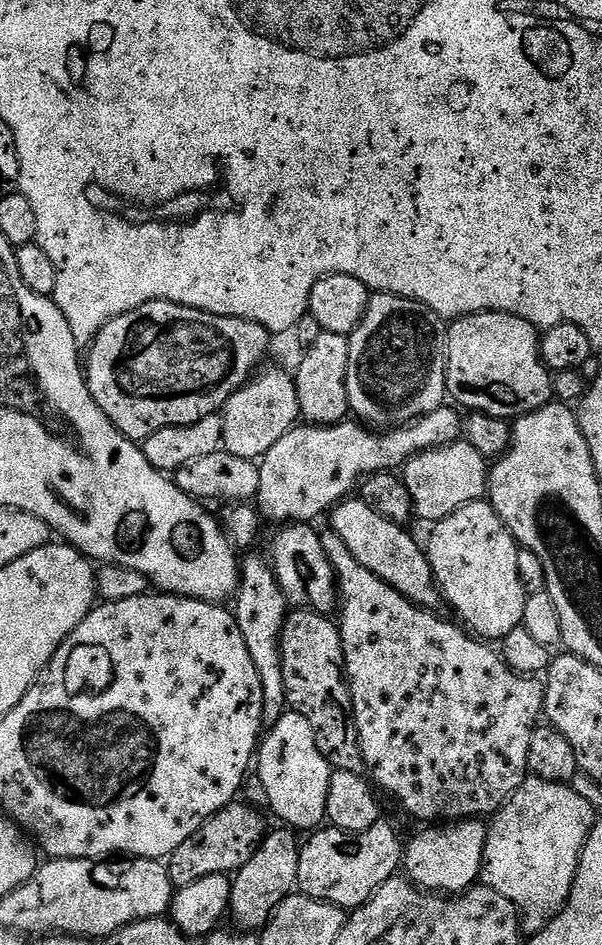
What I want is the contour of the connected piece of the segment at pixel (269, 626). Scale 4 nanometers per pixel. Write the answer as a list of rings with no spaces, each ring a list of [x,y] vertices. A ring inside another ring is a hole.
[[[260,556],[243,557],[240,565],[240,583],[236,585],[234,593],[235,600],[234,615],[238,622],[238,630],[242,630],[242,638],[246,638],[246,650],[250,650],[250,658],[254,658],[254,670],[258,670],[258,678],[262,682],[264,724],[271,726],[284,715],[288,703],[282,678],[280,635],[290,605],[286,594],[280,588],[278,578],[272,573],[271,563],[265,557],[264,560]]]

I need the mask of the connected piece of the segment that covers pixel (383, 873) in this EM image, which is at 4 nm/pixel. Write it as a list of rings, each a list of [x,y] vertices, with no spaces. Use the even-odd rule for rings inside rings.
[[[387,822],[370,826],[365,832],[343,832],[328,826],[323,830],[311,833],[308,841],[303,841],[300,848],[300,861],[298,862],[298,878],[296,883],[303,895],[315,900],[325,900],[327,904],[336,904],[345,910],[355,910],[366,903],[371,896],[391,876],[397,875],[402,868],[402,840],[396,837],[396,832]]]

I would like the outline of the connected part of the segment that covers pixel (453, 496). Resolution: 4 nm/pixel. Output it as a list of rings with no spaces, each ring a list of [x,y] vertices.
[[[467,442],[447,444],[418,454],[405,464],[402,479],[412,499],[412,511],[417,517],[435,522],[445,520],[454,510],[475,500],[485,499],[488,491],[489,461]]]

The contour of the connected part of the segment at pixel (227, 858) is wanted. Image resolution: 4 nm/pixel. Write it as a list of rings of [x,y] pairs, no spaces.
[[[240,802],[226,805],[218,814],[211,816],[194,835],[186,838],[178,850],[167,857],[168,876],[177,889],[190,886],[190,882],[198,882],[198,878],[206,878],[210,874],[235,874],[255,854],[256,847],[264,841],[266,827],[264,820],[256,812],[247,812]]]

